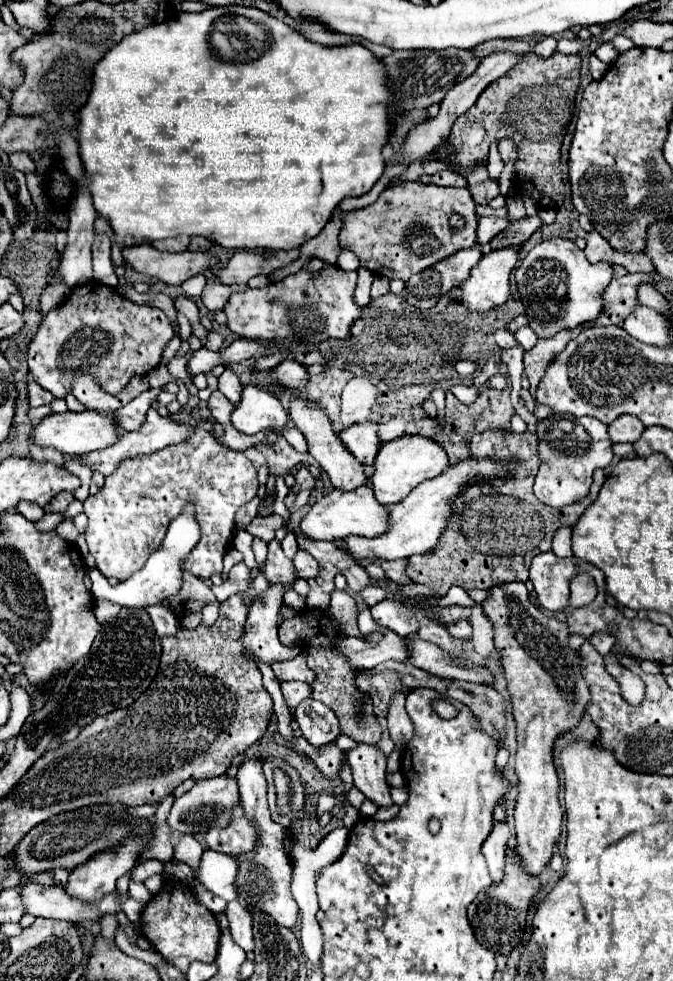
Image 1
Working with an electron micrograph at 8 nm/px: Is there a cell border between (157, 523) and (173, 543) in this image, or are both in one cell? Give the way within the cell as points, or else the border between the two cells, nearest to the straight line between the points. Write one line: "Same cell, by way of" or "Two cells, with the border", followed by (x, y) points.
Two cells, with the border (149, 557), (161, 549), (171, 521), (176, 519), (183, 511)

